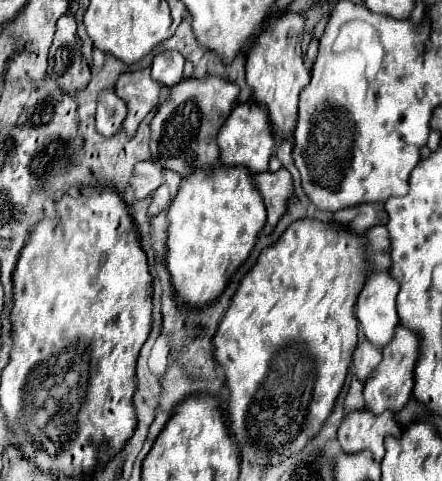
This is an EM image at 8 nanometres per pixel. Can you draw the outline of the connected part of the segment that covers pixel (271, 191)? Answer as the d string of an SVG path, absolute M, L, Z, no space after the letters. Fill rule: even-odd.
M282 167L280 171L276 173L258 173L254 175L254 181L256 181L256 187L260 189L262 197L264 197L264 203L266 203L266 211L268 211L268 219L266 219L266 233L270 233L276 223L280 221L280 217L286 213L288 209L288 203L294 195L294 189L292 189L292 177L290 173Z

